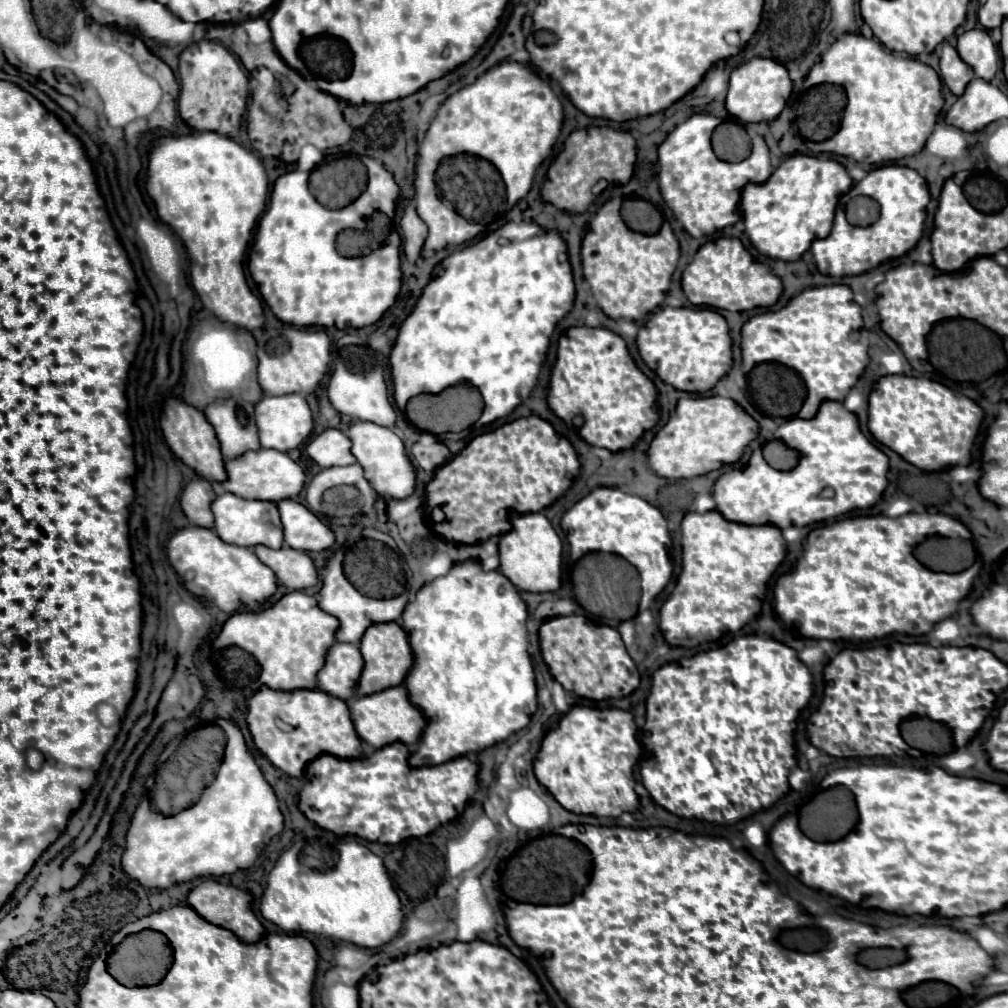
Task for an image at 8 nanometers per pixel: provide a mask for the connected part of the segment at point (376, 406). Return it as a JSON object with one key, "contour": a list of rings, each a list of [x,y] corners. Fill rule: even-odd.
{"contour":[[[338,363],[326,389],[328,389],[330,403],[342,415],[348,415],[348,417],[354,417],[354,419],[362,419],[362,421],[372,421],[372,423],[384,425],[384,427],[392,427],[394,421],[396,421],[396,411],[394,411],[394,407],[388,401],[388,389],[386,389],[386,383],[384,383],[382,367],[372,367],[368,371],[352,373],[342,363]]]}

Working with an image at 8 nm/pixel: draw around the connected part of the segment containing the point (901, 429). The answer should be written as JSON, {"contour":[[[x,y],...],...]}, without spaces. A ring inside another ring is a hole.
{"contour":[[[886,375],[868,397],[868,431],[872,437],[924,471],[940,471],[970,463],[970,447],[982,421],[982,409],[968,397],[958,397],[938,381]]]}

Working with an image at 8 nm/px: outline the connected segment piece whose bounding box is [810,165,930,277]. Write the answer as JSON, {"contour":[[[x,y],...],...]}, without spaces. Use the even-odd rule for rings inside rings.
{"contour":[[[884,165],[872,169],[862,181],[854,183],[850,191],[840,196],[838,206],[846,206],[850,199],[860,195],[878,201],[880,217],[868,227],[854,227],[846,221],[844,213],[836,213],[832,233],[822,241],[816,239],[810,247],[818,271],[824,275],[846,277],[866,273],[888,259],[902,257],[922,237],[922,225],[926,219],[926,205],[930,201],[930,193],[924,177],[920,177],[914,169],[900,165]]]}

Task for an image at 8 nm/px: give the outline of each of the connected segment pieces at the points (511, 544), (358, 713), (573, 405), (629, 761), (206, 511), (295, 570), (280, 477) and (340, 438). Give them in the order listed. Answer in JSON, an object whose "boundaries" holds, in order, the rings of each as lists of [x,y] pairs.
{"boundaries":[[[[510,513],[512,529],[498,539],[500,573],[520,591],[544,593],[560,587],[560,563],[562,563],[562,541],[552,529],[550,521],[542,513]]],[[[402,685],[384,689],[384,691],[372,693],[372,695],[356,697],[354,703],[350,705],[350,715],[352,715],[352,723],[354,723],[358,737],[374,749],[380,749],[384,745],[396,743],[396,741],[404,743],[404,745],[414,745],[414,743],[418,743],[422,729],[426,725],[422,713],[408,701],[406,689]]],[[[570,327],[558,339],[558,357],[552,367],[550,387],[548,387],[548,407],[562,421],[570,421],[574,415],[584,417],[584,425],[580,435],[586,443],[594,447],[604,447],[610,451],[620,451],[632,447],[644,431],[652,429],[658,421],[658,403],[654,383],[650,387],[650,379],[634,365],[626,343],[620,335],[604,327]]],[[[576,705],[560,719],[558,727],[542,739],[540,751],[534,757],[534,775],[566,811],[596,817],[620,817],[624,811],[634,811],[638,807],[638,795],[634,793],[634,765],[642,759],[642,747],[634,733],[636,725],[628,711]]],[[[194,477],[186,483],[186,487],[180,493],[180,507],[192,525],[212,527],[214,515],[210,511],[210,503],[214,501],[214,497],[216,493],[208,479]]],[[[256,545],[254,553],[264,565],[274,571],[278,583],[288,589],[306,589],[318,583],[316,567],[304,551],[290,549],[288,545],[282,545],[280,549]]],[[[258,449],[258,451],[246,451],[244,455],[236,459],[226,459],[226,481],[222,483],[224,491],[230,491],[244,499],[262,499],[262,501],[282,501],[296,497],[300,489],[304,487],[304,471],[302,467],[292,461],[286,453],[276,449]]],[[[326,429],[306,445],[306,455],[322,469],[334,465],[352,465],[356,463],[356,457],[350,453],[350,445],[352,443],[346,433],[338,429]]]]}

